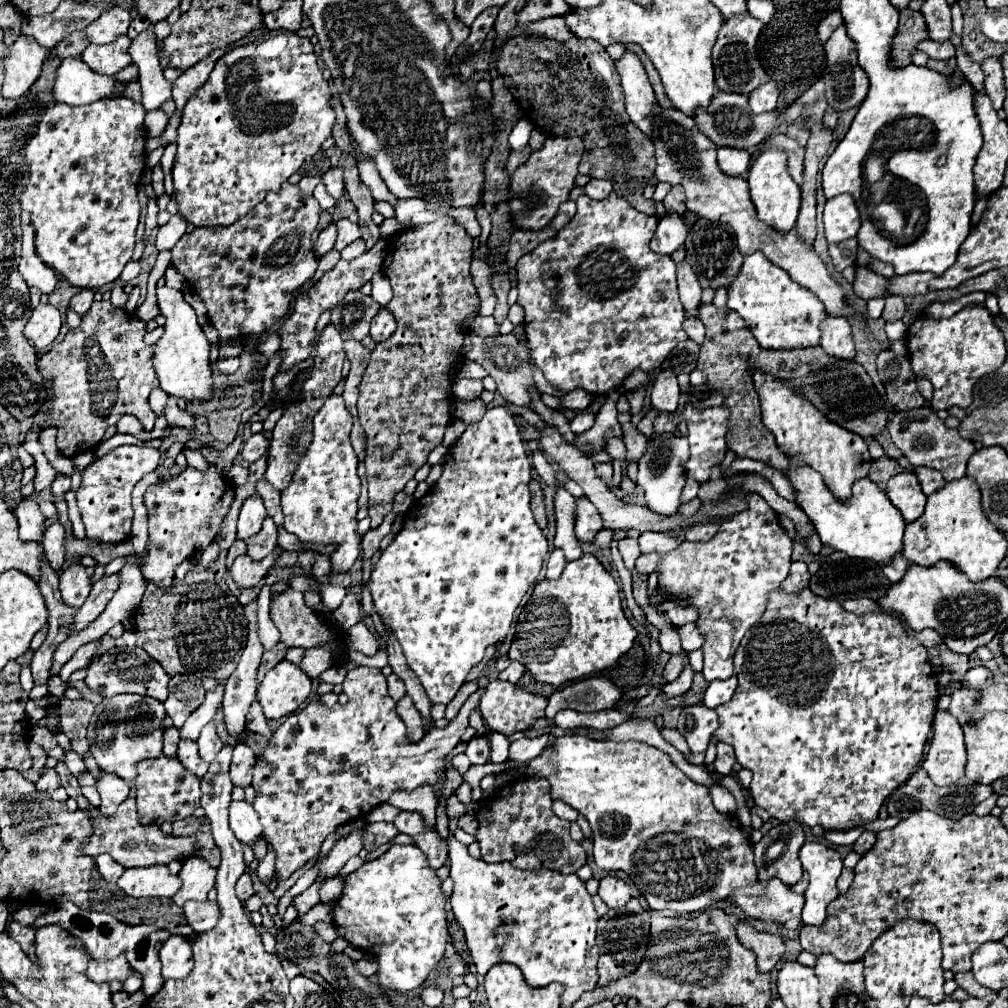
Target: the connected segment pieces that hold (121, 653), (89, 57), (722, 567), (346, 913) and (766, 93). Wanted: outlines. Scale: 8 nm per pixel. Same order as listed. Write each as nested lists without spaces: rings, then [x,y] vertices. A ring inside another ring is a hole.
[[[115,646],[105,654],[97,656],[87,666],[87,678],[85,678],[85,684],[105,698],[131,692],[131,694],[145,694],[161,702],[167,698],[167,682],[169,674],[143,648],[133,648],[129,652],[125,646]]]
[[[119,36],[117,40],[105,44],[105,46],[89,44],[85,48],[85,52],[81,54],[81,60],[93,72],[113,76],[115,72],[123,70],[129,64],[129,52],[127,52],[129,46],[131,46],[131,40],[127,36]]]
[[[757,494],[745,496],[747,510],[723,520],[719,532],[703,542],[681,540],[681,544],[659,556],[655,574],[659,590],[699,610],[697,628],[705,638],[703,676],[707,682],[733,676],[733,654],[745,632],[763,616],[769,592],[781,590],[791,566],[793,538],[781,528],[775,510]]]
[[[393,844],[383,856],[363,862],[361,868],[343,878],[341,894],[333,902],[333,924],[341,938],[345,938],[355,948],[363,950],[379,964],[375,980],[383,990],[409,992],[425,984],[425,980],[437,968],[437,962],[445,954],[449,938],[445,904],[447,898],[441,890],[441,880],[429,866],[427,856],[415,846]]]
[[[769,80],[749,94],[749,104],[751,104],[751,110],[755,114],[761,114],[761,112],[775,110],[777,98],[779,98],[779,88],[773,80]]]

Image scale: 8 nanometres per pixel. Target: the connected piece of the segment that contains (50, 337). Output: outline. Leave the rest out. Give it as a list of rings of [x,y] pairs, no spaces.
[[[39,304],[25,326],[25,336],[33,342],[37,350],[43,350],[57,338],[59,330],[61,330],[61,312],[51,304]]]

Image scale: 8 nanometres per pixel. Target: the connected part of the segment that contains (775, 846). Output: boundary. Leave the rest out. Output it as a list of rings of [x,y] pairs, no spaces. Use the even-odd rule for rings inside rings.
[[[799,820],[779,822],[775,828],[771,828],[771,832],[753,846],[759,878],[769,880],[777,876],[779,880],[783,880],[783,884],[793,886],[803,874],[797,856],[803,842],[805,834]]]

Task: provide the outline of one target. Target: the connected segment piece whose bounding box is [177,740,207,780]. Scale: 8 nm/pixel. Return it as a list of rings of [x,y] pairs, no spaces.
[[[181,740],[181,742],[179,742],[179,750],[177,750],[177,758],[179,758],[179,762],[181,762],[189,772],[193,772],[199,780],[205,776],[207,764],[199,760],[199,756],[197,756],[197,744],[195,744],[195,742],[191,742],[191,740]]]

